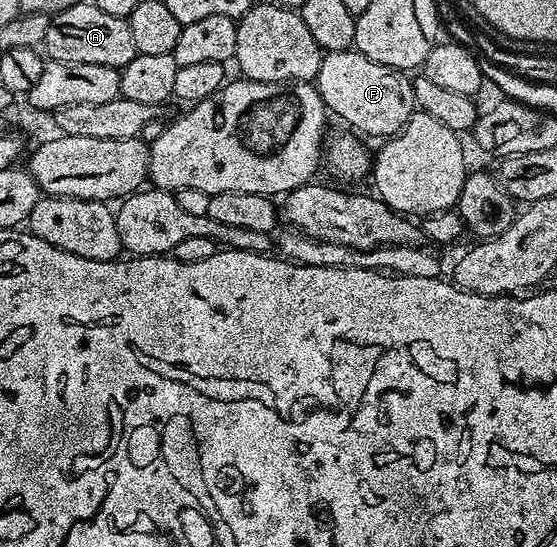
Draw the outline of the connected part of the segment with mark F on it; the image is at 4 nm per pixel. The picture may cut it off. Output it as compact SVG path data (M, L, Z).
M355 49L328 52L319 65L315 86L323 97L326 112L334 111L349 126L346 128L365 137L398 134L418 110L413 79L406 72L379 65Z

